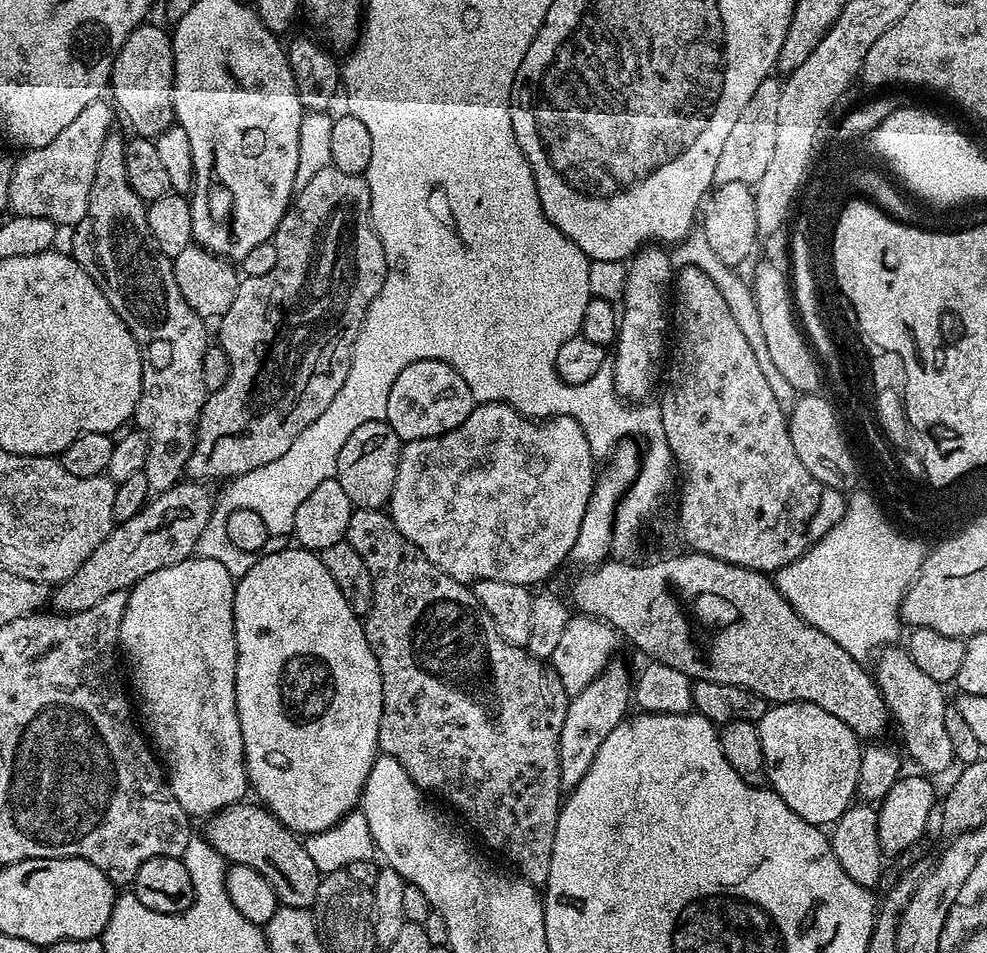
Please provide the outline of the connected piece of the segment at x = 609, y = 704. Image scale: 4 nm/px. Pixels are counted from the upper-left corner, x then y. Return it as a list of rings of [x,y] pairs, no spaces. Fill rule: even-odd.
[[[613,658],[596,677],[578,695],[571,697],[566,710],[566,722],[562,722],[562,734],[558,746],[560,759],[560,787],[571,790],[582,782],[586,770],[590,770],[590,762],[594,762],[594,754],[598,754],[598,746],[606,742],[610,730],[618,726],[629,715],[628,702],[633,699],[634,676],[628,673],[626,665],[620,658]]]

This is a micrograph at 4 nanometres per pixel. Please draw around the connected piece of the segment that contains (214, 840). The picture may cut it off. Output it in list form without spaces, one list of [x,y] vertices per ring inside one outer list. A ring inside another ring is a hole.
[[[241,802],[213,812],[207,817],[208,825],[202,832],[203,839],[229,865],[241,864],[258,870],[270,886],[274,886],[276,899],[285,908],[311,909],[316,902],[322,871],[317,857],[308,852],[307,843],[297,833],[291,832],[277,816],[259,803]]]

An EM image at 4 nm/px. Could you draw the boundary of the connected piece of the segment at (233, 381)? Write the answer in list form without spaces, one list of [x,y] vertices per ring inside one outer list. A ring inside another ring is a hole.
[[[327,167],[316,174],[304,188],[295,193],[294,199],[288,205],[282,222],[276,227],[274,243],[278,250],[278,262],[270,274],[262,274],[262,278],[250,278],[244,276],[240,281],[238,290],[234,294],[234,302],[230,302],[230,310],[226,310],[224,316],[219,317],[220,337],[218,343],[222,350],[226,350],[230,362],[230,374],[226,378],[226,386],[222,390],[211,393],[204,402],[204,409],[200,411],[200,419],[196,421],[196,441],[192,444],[192,453],[188,459],[186,476],[192,482],[213,482],[212,480],[227,481],[246,474],[250,470],[258,470],[258,466],[266,466],[266,462],[274,462],[274,458],[282,458],[290,446],[294,446],[294,438],[310,426],[330,406],[334,394],[342,390],[342,382],[346,382],[346,374],[350,374],[350,362],[352,361],[352,347],[360,333],[362,322],[368,313],[368,307],[372,305],[372,299],[382,290],[384,279],[388,273],[386,254],[382,250],[382,242],[378,234],[372,228],[370,215],[370,186],[364,176],[346,174],[334,167]]]

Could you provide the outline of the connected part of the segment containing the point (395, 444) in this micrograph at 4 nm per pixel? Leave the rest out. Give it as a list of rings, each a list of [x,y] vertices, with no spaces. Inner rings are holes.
[[[387,419],[366,422],[366,426],[358,426],[342,450],[338,450],[338,466],[335,480],[346,490],[346,498],[356,508],[383,509],[392,499],[394,478],[398,478],[398,462],[402,442],[395,430],[388,425]]]

